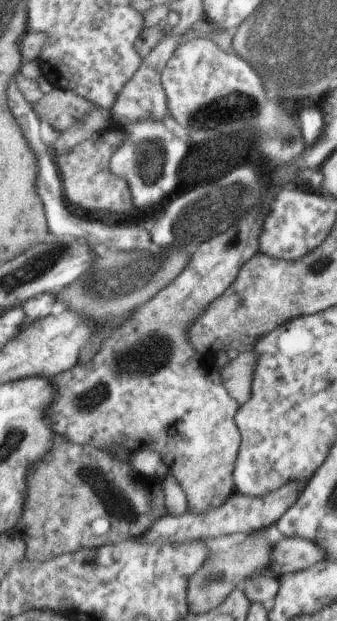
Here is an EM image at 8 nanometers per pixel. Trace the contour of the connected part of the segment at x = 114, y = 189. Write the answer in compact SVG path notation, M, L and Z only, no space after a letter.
M111 115L109 127L103 128L93 138L80 143L68 154L56 157L56 163L63 182L64 194L71 203L70 207L78 212L99 213L99 211L111 211L119 215L127 215L133 211L133 197L129 199L129 183L115 175L111 167L112 155L124 143L123 125L115 121Z

